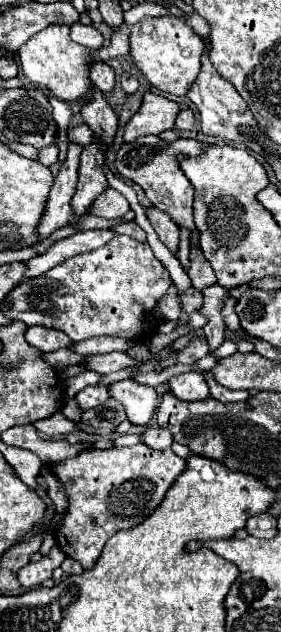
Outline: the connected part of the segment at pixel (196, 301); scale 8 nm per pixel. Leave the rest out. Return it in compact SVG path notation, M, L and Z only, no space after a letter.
M190 287L186 293L180 295L180 299L182 299L182 307L184 307L184 313L180 317L180 325L184 325L188 321L188 315L202 307L202 295L194 287Z

